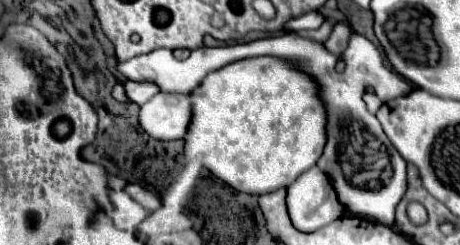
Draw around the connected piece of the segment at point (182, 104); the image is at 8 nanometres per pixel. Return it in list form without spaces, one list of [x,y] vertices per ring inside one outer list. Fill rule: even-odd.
[[[157,93],[141,107],[141,127],[155,139],[181,139],[191,123],[191,93]]]

